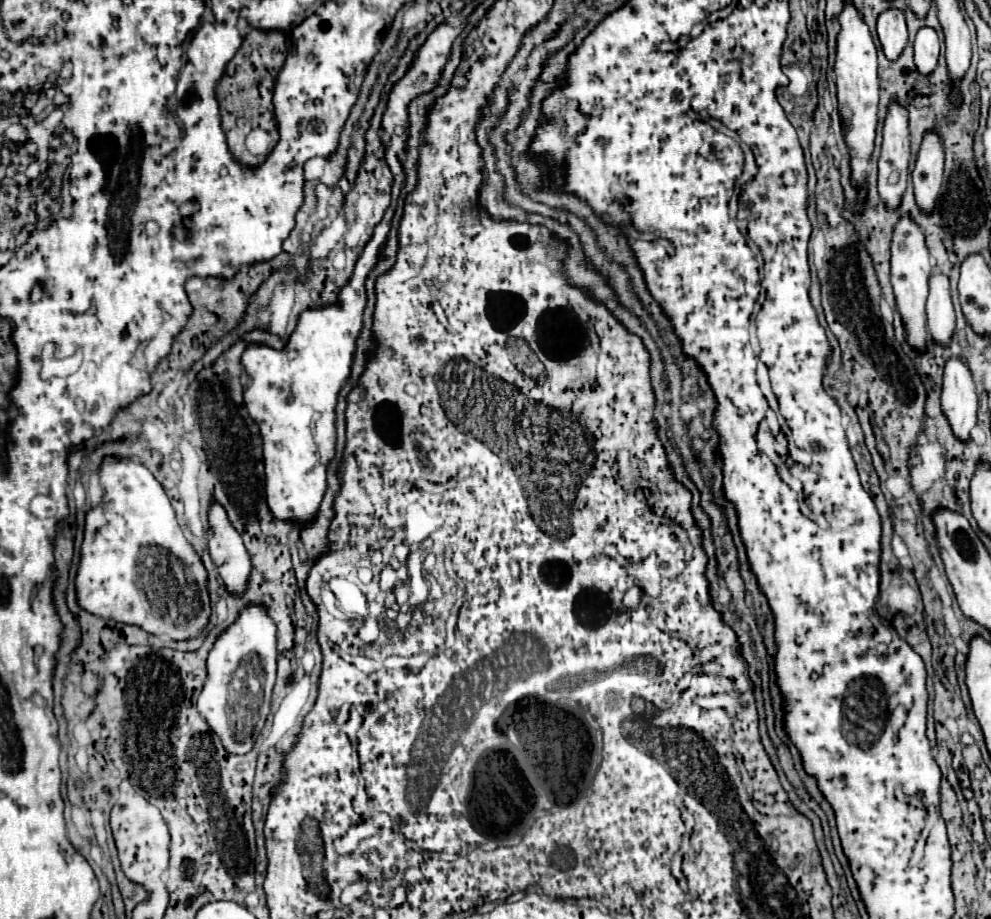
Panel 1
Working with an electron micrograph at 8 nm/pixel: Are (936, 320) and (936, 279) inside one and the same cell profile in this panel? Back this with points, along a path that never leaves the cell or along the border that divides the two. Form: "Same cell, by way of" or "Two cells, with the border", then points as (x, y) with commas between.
Same cell, by way of (940, 300)

